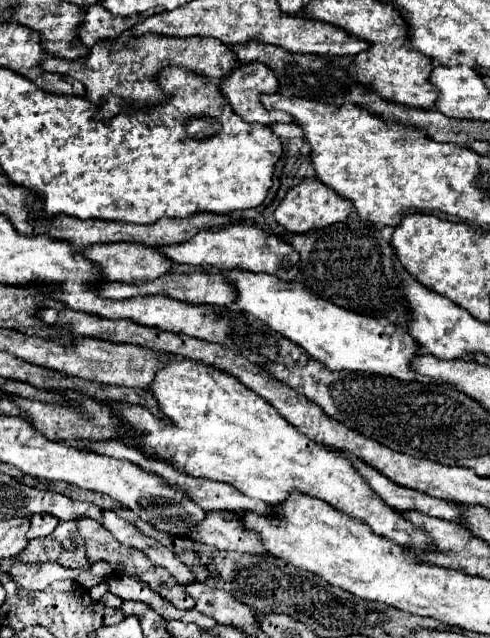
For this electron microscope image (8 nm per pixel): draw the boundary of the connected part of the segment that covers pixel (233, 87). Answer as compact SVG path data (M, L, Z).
M245 62L237 64L229 76L221 78L219 82L221 94L229 100L231 108L245 120L245 122L259 122L259 124L273 124L273 122L293 122L291 116L277 110L267 110L259 96L267 92L277 92L279 84L275 74L269 72L267 66L261 62Z

